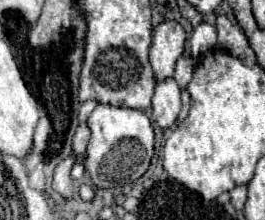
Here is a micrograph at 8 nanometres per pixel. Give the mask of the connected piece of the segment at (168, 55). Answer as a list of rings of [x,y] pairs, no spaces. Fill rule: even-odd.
[[[176,21],[160,23],[154,29],[154,39],[150,47],[150,65],[154,69],[156,81],[170,79],[174,75],[176,61],[186,51],[186,33]]]

